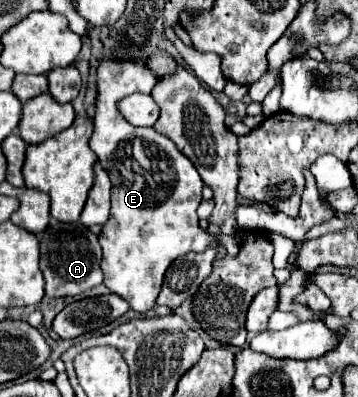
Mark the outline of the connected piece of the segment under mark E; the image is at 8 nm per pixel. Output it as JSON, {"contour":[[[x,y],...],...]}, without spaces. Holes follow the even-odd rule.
{"contour":[[[102,57],[102,61],[98,63],[96,69],[96,87],[98,87],[98,95],[96,95],[96,115],[94,115],[94,135],[90,139],[90,149],[98,155],[102,169],[108,173],[110,181],[112,181],[112,211],[110,211],[110,219],[102,229],[100,235],[100,245],[104,249],[102,255],[102,271],[104,271],[104,285],[120,295],[124,301],[128,301],[130,309],[138,311],[138,313],[146,313],[148,309],[152,309],[156,305],[156,297],[160,293],[162,287],[162,279],[166,269],[170,267],[170,263],[180,257],[186,255],[190,251],[204,251],[213,241],[218,241],[223,246],[227,254],[236,256],[239,252],[239,244],[236,243],[234,236],[228,235],[211,235],[204,231],[198,225],[198,217],[196,217],[196,209],[202,201],[202,187],[204,181],[198,175],[194,163],[179,151],[174,142],[163,134],[158,133],[153,127],[136,127],[131,125],[122,117],[122,113],[118,111],[118,101],[140,91],[140,93],[150,93],[156,85],[156,75],[150,71],[150,67],[146,63],[142,63],[142,59],[112,59],[112,57]],[[134,139],[142,139],[144,149],[154,149],[158,147],[160,155],[154,151],[148,151],[148,159],[150,163],[154,159],[162,159],[156,169],[144,171],[138,161],[134,161],[132,157],[132,145]]]}

